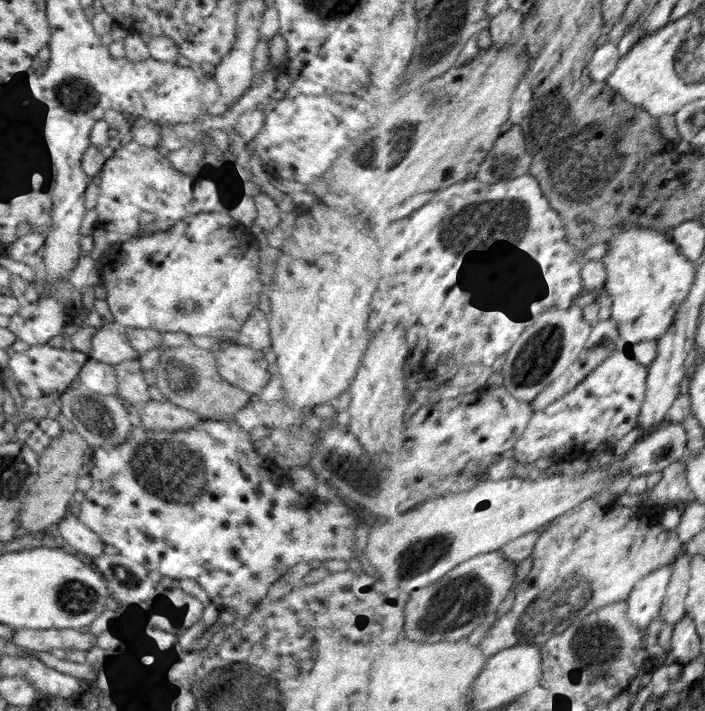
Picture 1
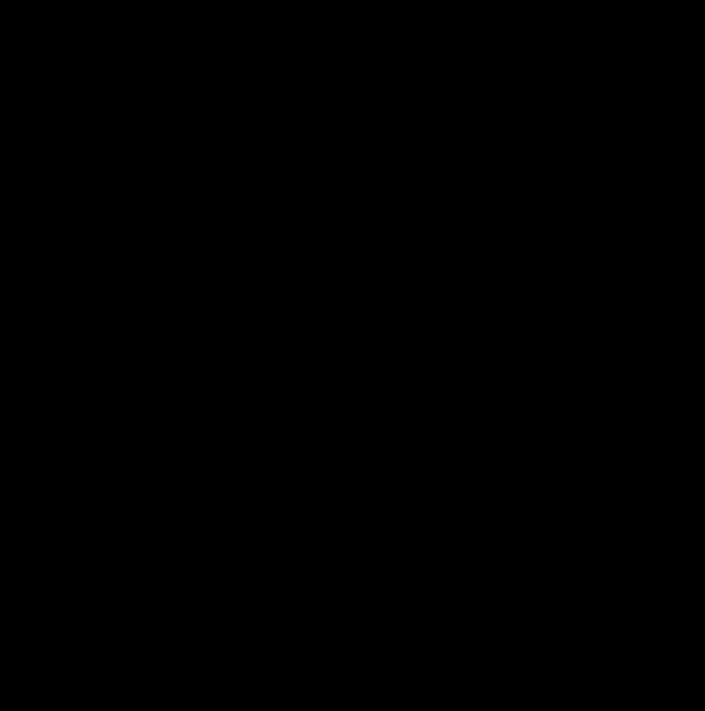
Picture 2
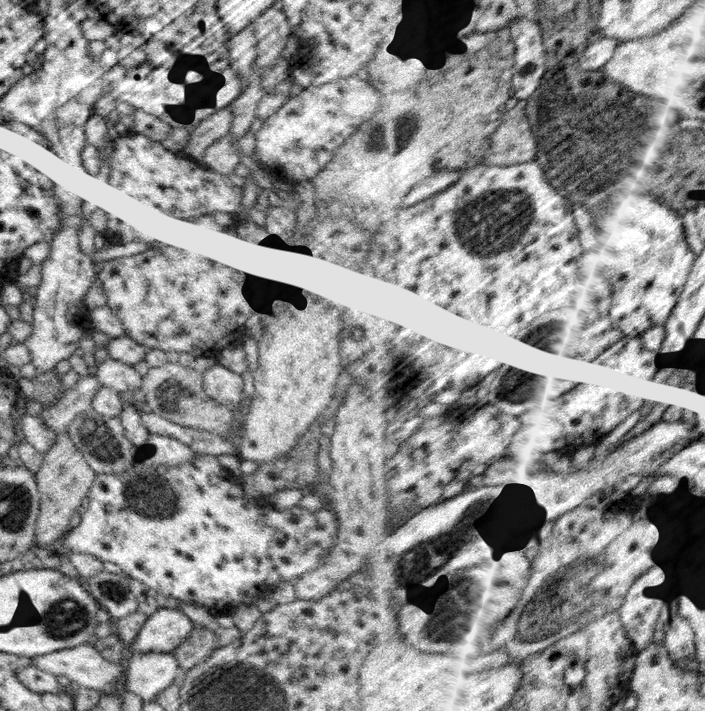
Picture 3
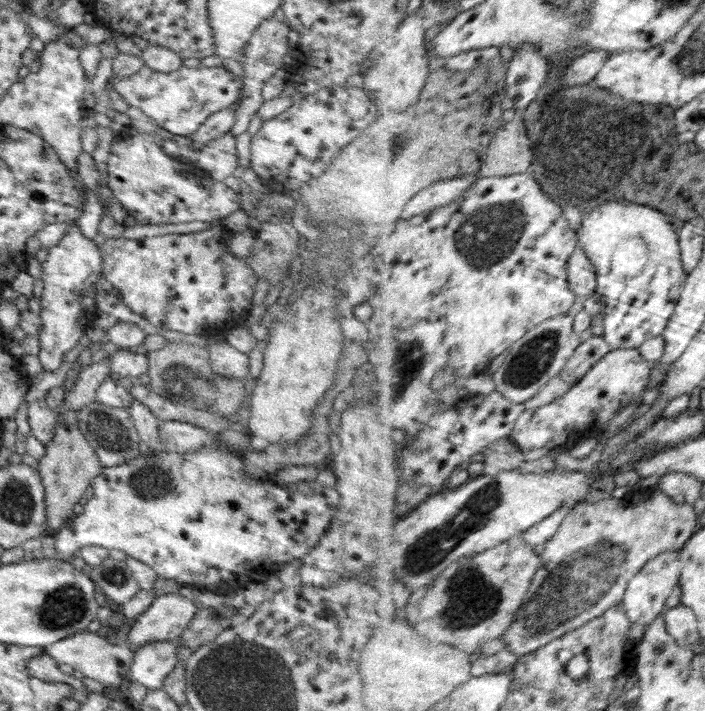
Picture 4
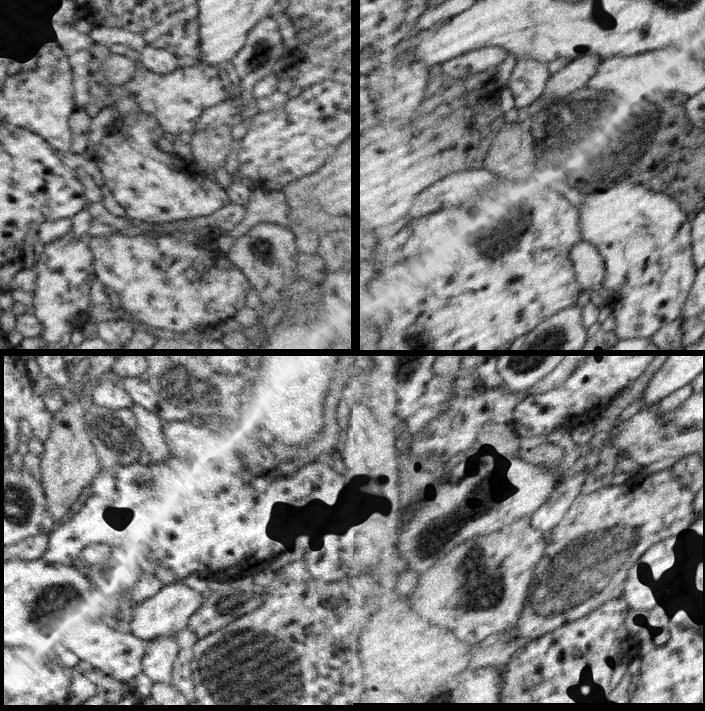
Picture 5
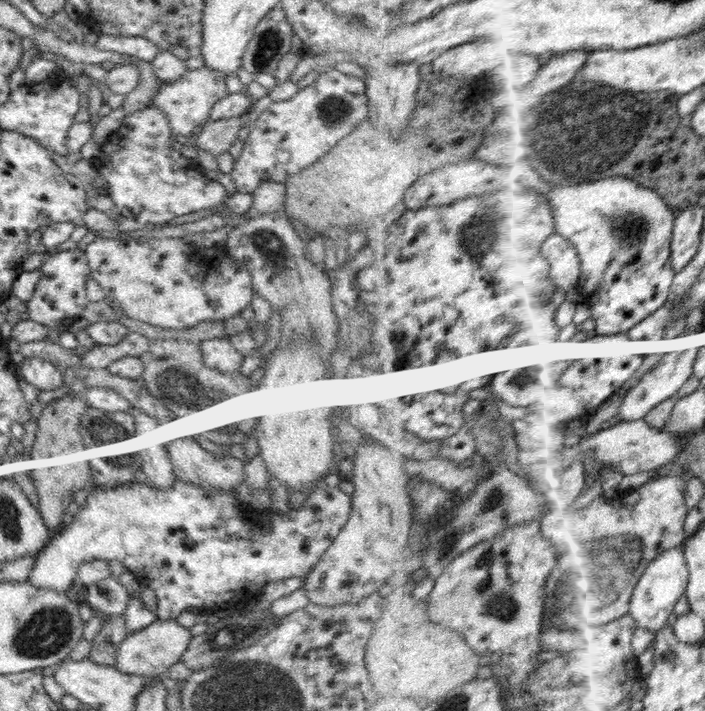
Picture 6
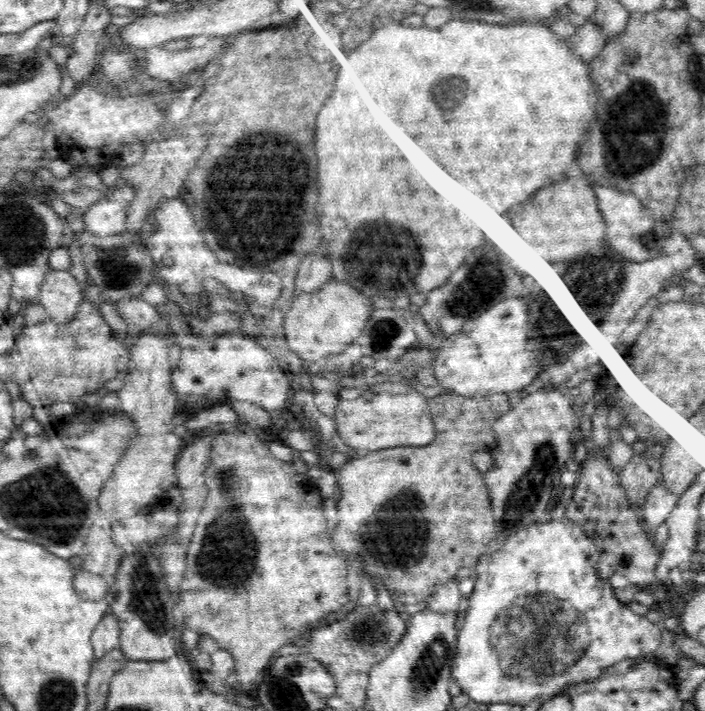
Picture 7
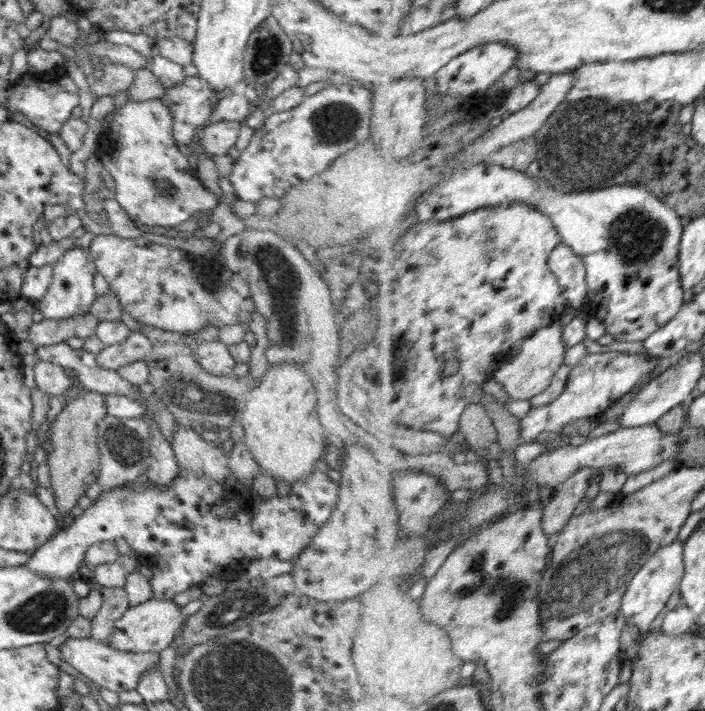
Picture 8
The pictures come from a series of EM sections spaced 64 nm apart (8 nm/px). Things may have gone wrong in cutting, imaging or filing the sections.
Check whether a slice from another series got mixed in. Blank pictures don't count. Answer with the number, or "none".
7

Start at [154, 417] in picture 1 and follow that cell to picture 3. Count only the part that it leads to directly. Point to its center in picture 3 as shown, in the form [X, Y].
[162, 450]

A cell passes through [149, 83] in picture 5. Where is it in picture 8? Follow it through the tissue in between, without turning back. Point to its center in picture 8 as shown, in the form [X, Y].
[191, 104]

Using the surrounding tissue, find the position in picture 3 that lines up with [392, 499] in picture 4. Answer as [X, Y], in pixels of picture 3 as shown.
[386, 515]

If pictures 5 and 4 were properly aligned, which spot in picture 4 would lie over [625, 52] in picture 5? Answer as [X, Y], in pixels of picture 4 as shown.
[623, 53]

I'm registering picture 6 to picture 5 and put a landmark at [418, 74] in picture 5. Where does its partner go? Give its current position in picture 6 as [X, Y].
[411, 65]

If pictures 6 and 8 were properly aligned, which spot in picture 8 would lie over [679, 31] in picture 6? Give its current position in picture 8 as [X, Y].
[677, 42]

